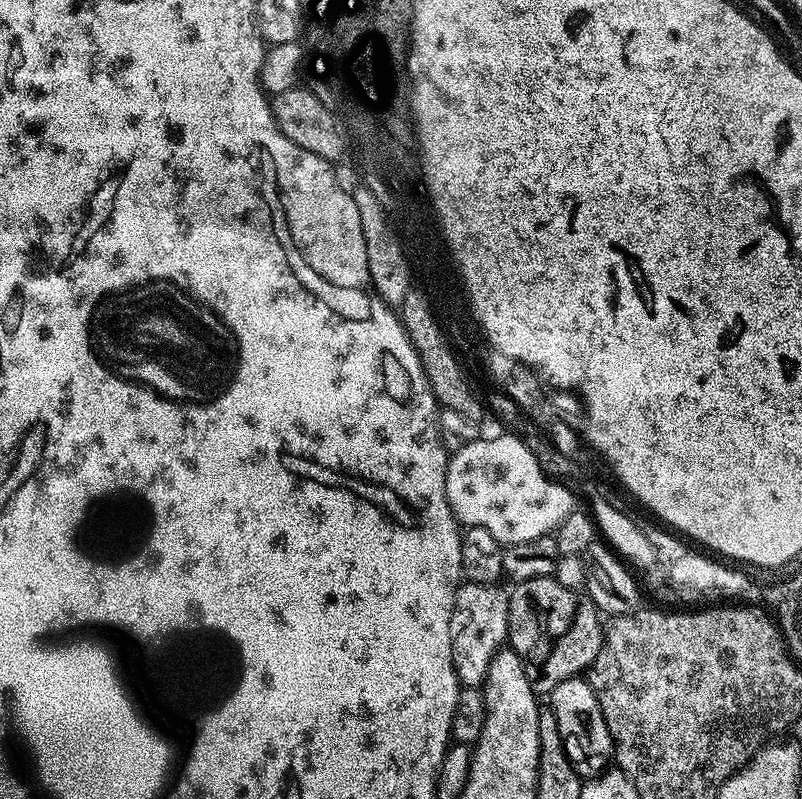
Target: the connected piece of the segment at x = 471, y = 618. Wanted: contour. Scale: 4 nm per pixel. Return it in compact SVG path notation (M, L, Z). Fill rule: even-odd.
M469 580L461 583L454 598L452 615L452 661L461 685L480 688L488 676L490 664L508 639L509 589L499 583L483 584Z

